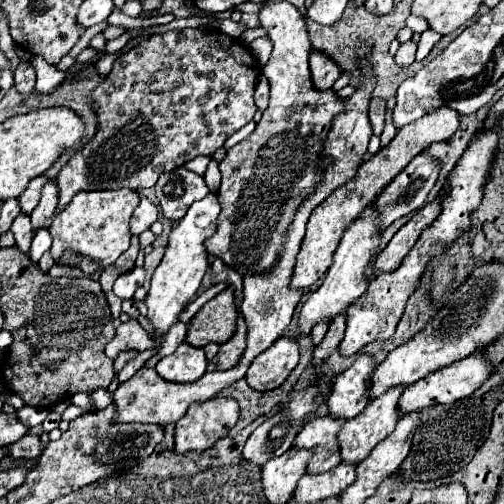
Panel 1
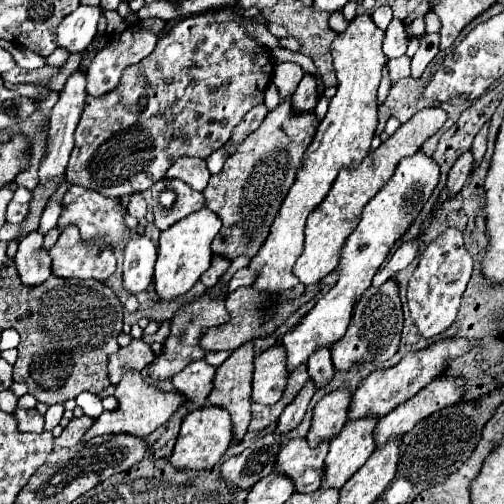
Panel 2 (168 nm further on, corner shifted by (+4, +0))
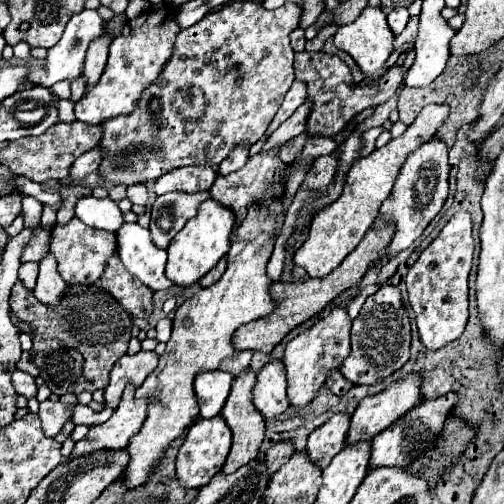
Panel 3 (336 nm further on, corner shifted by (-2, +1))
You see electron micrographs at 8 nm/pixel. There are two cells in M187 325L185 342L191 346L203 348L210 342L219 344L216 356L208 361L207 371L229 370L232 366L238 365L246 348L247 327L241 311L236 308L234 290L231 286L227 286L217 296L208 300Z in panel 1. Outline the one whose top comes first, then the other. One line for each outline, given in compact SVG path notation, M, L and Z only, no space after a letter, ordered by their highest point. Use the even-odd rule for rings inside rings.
M227 286L190 320L185 342L196 348L203 348L210 342L219 345L227 342L235 332L237 311L234 290Z
M238 310L235 332L232 333L227 342L219 345L216 356L208 361L207 371L229 370L232 366L238 365L238 361L246 348L246 335L245 320L241 316L241 311Z

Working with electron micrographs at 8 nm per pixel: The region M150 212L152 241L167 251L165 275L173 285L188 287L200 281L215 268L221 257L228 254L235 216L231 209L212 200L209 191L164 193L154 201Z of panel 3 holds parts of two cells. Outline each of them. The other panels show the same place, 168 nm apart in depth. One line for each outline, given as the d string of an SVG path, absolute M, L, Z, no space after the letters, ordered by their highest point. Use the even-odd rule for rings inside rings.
M172 191L158 196L150 210L149 231L152 241L160 248L167 249L176 233L186 225L188 219L198 214L200 204L207 199L211 199L209 191Z
M212 198L201 203L198 214L188 219L186 225L176 233L165 249L167 251L165 275L168 280L178 287L188 287L203 279L215 268L220 258L228 254L234 225L235 216L231 209L219 205Z

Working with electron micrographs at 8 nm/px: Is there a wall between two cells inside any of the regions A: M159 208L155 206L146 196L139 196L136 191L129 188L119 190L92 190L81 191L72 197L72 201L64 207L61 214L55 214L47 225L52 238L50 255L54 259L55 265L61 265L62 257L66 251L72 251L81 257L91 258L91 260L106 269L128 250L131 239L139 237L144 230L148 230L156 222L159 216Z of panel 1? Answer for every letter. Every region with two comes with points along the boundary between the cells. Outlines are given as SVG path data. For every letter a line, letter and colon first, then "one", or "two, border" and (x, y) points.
A: two, border (139, 196), (139, 202), (131, 213), (128, 222), (128, 228), (132, 237)

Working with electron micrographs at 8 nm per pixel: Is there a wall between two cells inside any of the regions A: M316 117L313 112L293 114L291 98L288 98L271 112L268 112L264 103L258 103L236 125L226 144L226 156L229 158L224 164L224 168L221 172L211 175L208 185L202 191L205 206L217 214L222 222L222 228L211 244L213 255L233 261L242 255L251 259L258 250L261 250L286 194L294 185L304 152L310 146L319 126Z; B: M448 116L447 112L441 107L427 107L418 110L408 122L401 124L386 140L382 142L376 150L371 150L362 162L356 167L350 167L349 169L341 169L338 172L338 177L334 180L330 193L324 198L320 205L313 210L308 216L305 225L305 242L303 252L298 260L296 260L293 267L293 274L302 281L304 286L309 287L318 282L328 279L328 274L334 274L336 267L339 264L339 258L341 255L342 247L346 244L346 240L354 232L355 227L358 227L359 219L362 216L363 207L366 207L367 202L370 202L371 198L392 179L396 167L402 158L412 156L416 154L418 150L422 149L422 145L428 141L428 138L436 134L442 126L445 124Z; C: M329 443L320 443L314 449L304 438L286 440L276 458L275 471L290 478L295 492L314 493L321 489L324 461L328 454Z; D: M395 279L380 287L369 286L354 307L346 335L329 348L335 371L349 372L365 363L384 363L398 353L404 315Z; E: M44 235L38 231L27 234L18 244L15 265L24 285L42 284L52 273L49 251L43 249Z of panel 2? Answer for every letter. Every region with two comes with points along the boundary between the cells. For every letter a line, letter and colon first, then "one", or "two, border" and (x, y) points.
A: two, border (269, 112), (261, 124), (229, 157)
B: one
C: one
D: one
E: one

